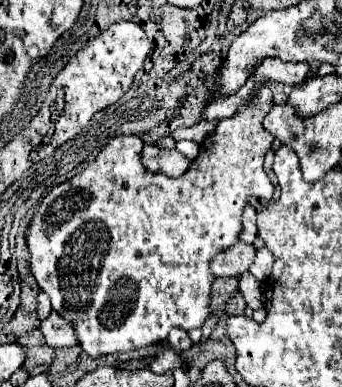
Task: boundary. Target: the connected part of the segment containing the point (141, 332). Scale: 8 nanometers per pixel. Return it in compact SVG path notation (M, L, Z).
M261 85L261 89L255 91L251 101L243 109L239 109L239 113L235 113L233 117L229 117L227 121L221 121L217 125L217 129L201 143L201 151L199 151L197 159L193 159L187 173L177 179L147 171L141 163L141 149L143 149L141 137L139 135L121 135L121 137L111 139L81 173L77 173L75 177L71 177L65 183L59 183L43 197L43 201L39 203L37 211L35 211L33 221L29 225L29 233L27 233L27 243L29 243L29 253L31 253L31 257L29 257L31 273L35 275L41 291L51 297L53 309L59 311L65 319L69 319L73 323L73 327L79 335L79 343L87 351L87 355L101 357L101 355L109 355L109 353L149 347L159 341L165 341L173 327L181 327L181 329L189 331L189 329L197 329L205 323L205 319L211 313L209 311L211 289L215 283L215 275L211 273L211 267L209 267L211 257L215 257L215 253L221 253L223 249L229 249L231 245L237 245L241 241L241 231L243 231L241 217L243 217L243 209L249 203L249 199L255 197L259 201L271 201L273 191L275 191L273 183L269 181L269 177L263 171L263 157L271 149L271 143L275 139L271 133L267 133L263 129L263 117L271 111L271 107L273 107L273 95L265 85Z

